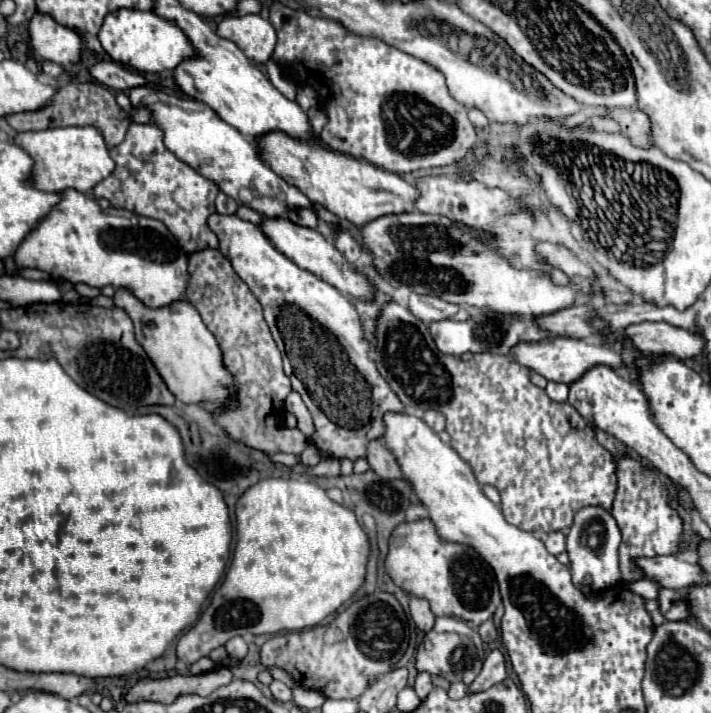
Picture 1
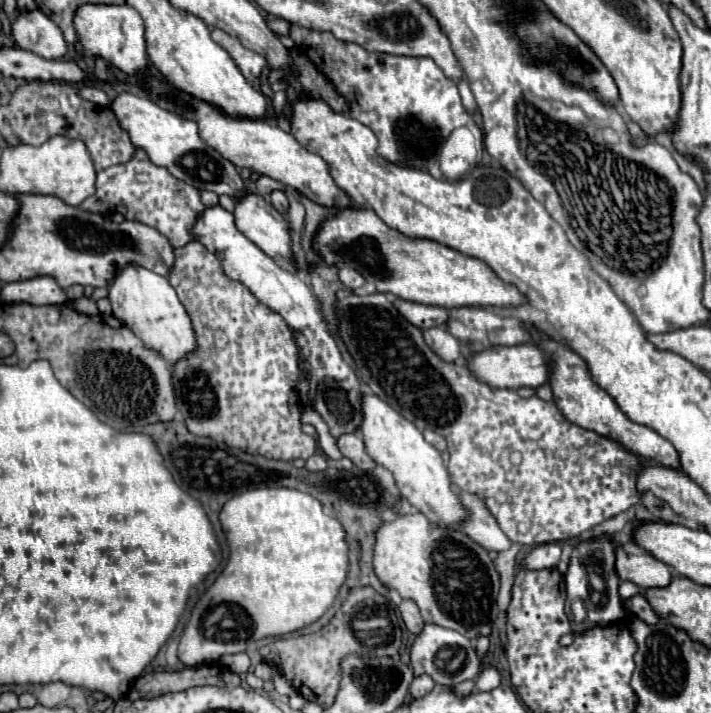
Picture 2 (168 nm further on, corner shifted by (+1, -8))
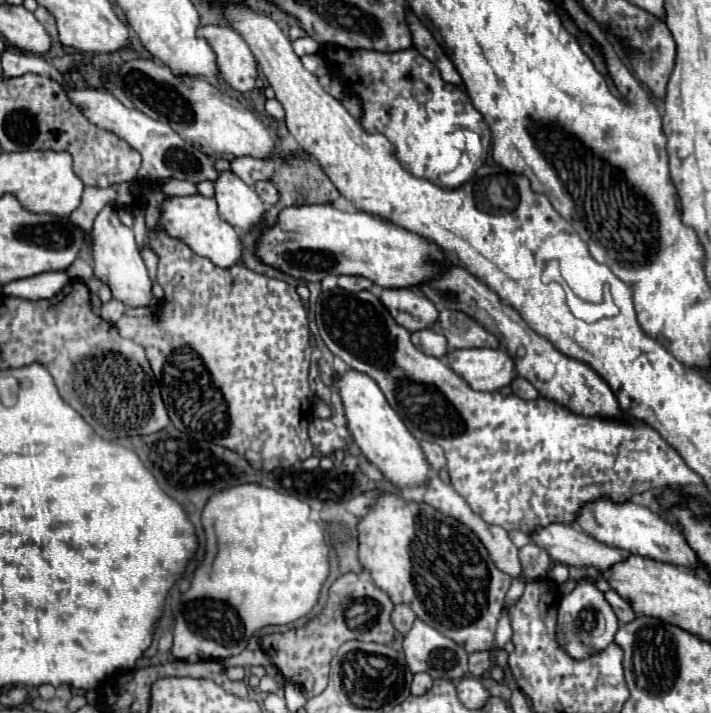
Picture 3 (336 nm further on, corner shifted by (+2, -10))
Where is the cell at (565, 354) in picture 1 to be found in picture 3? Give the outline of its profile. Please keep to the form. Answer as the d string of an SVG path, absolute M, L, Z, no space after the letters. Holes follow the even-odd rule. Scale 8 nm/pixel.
M465 348L451 350L445 356L445 362L459 374L473 390L493 392L503 386L509 386L517 376L513 358L507 350L491 348Z

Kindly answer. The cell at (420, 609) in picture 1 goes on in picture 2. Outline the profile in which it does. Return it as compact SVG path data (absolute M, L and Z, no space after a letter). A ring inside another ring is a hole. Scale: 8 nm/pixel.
M404 600L400 604L400 612L402 612L402 618L404 618L404 624L406 624L408 632L420 634L422 628L424 628L424 622L422 622L422 616L420 616L420 608L412 600Z

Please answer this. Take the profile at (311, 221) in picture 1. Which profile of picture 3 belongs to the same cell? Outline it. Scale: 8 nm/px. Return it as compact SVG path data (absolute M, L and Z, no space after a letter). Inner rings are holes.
M259 180L259 182L255 182L255 192L259 194L259 198L261 198L267 206L273 206L273 204L279 200L279 192L277 192L277 188L275 188L271 182L267 182L267 180Z

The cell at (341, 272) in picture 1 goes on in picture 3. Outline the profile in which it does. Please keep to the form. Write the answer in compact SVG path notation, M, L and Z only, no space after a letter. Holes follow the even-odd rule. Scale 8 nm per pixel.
M225 170L219 172L215 186L215 202L219 206L219 216L225 218L233 228L251 230L257 226L265 214L265 208L257 192L247 186L239 176Z

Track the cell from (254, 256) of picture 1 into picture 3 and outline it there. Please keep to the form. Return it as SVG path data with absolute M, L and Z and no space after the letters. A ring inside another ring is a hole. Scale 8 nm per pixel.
M191 194L191 196L167 196L161 202L161 218L159 218L159 228L187 244L195 254L209 258L221 268L229 268L241 260L241 240L239 234L231 224L219 218L217 214L217 202L213 198L205 198L201 194Z

